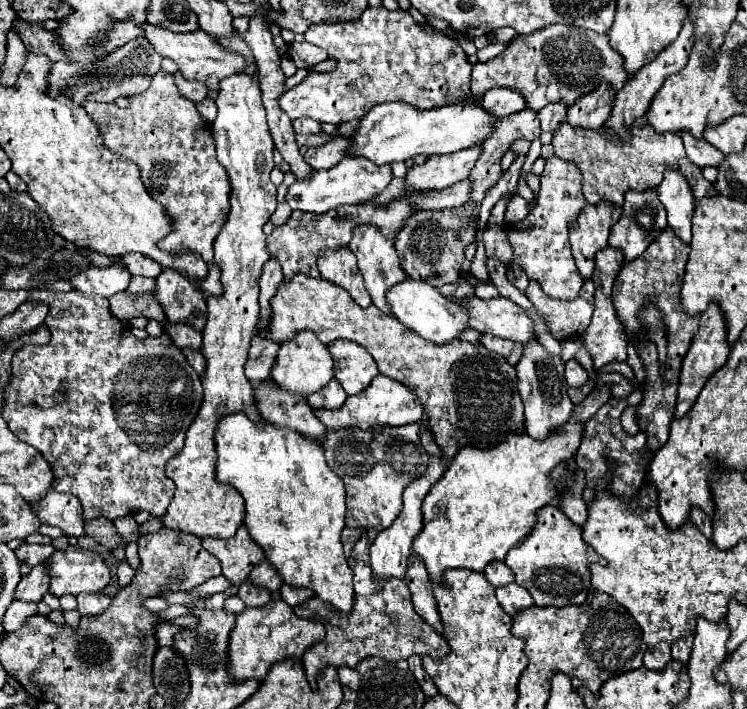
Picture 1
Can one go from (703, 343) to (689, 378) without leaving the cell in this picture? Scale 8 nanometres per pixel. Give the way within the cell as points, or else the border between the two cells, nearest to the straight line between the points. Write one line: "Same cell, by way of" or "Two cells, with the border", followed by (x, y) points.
Same cell, by way of (708, 362)

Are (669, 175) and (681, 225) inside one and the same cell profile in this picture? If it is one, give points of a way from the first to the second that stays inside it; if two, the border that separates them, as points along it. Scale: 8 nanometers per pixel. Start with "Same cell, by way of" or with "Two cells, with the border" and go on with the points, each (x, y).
Same cell, by way of (669, 201)

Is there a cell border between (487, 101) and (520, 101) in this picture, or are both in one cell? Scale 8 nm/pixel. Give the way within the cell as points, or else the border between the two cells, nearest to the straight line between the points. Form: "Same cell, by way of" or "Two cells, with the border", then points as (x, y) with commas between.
Same cell, by way of (492, 97)

